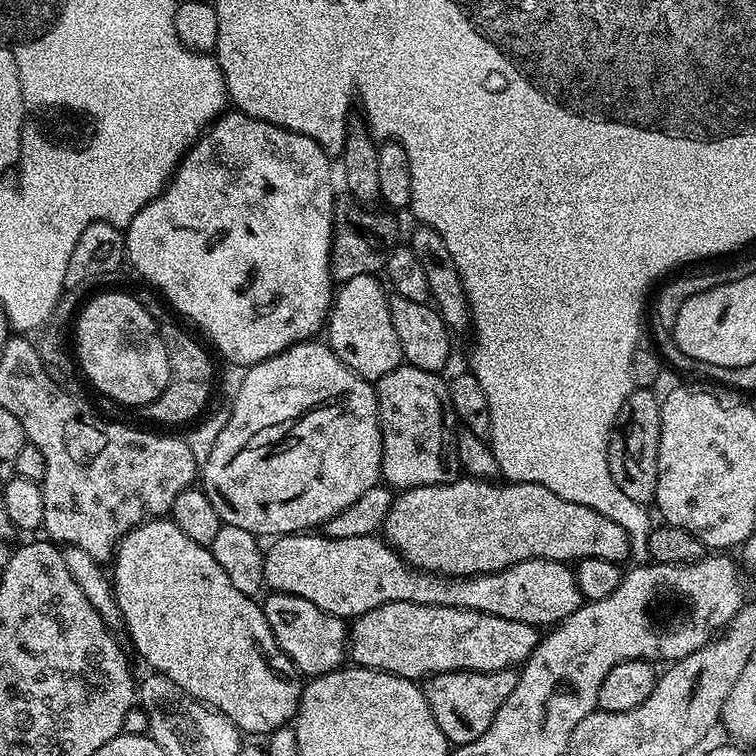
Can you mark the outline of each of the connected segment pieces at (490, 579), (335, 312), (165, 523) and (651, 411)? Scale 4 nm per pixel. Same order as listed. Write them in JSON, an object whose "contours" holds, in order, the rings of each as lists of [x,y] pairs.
{"contours":[[[[323,534],[277,536],[264,553],[264,582],[272,592],[306,598],[341,618],[355,618],[390,602],[469,608],[514,622],[555,626],[580,608],[576,573],[563,560],[523,560],[484,576],[441,576],[417,570],[379,535],[330,538]]],[[[359,276],[343,281],[335,289],[334,299],[326,321],[326,343],[332,352],[346,365],[354,374],[358,374],[364,380],[375,382],[390,374],[390,370],[400,367],[404,355],[398,346],[398,333],[394,330],[394,322],[390,322],[390,299],[385,285],[379,284],[376,276]]],[[[157,518],[155,520],[147,520],[145,524],[140,524],[137,528],[131,528],[122,537],[116,549],[115,564],[116,569],[111,569],[110,579],[112,588],[116,591],[118,610],[124,616],[123,627],[125,629],[128,628],[128,636],[132,639],[132,644],[136,647],[137,654],[152,667],[149,669],[153,673],[170,678],[185,696],[191,696],[192,699],[215,708],[223,716],[233,720],[236,723],[236,727],[244,734],[248,734],[248,732],[267,734],[275,730],[275,728],[285,727],[295,717],[296,713],[300,711],[301,673],[292,667],[287,656],[278,654],[276,639],[270,630],[270,622],[266,622],[263,607],[253,597],[242,594],[242,590],[238,590],[232,585],[230,578],[226,578],[226,570],[222,570],[222,566],[218,566],[211,547],[194,542],[191,538],[186,538],[186,534],[182,534],[182,530],[178,530],[178,526],[172,519]]],[[[633,388],[632,393],[626,398],[626,402],[622,402],[622,410],[616,419],[616,428],[619,430],[612,431],[608,436],[608,465],[610,466],[610,474],[612,480],[616,484],[616,491],[620,492],[625,500],[633,500],[638,502],[641,506],[648,506],[655,501],[656,487],[658,486],[658,450],[660,449],[660,400],[657,393],[651,388]]]]}

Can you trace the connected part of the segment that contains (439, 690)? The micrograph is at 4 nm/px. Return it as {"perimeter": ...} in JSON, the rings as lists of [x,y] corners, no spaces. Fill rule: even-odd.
{"perimeter":[[[512,668],[497,672],[443,672],[427,677],[422,684],[424,697],[449,745],[469,744],[474,738],[482,738],[490,730],[490,722],[494,722],[494,714],[498,714],[502,702],[510,698],[516,678]]]}

